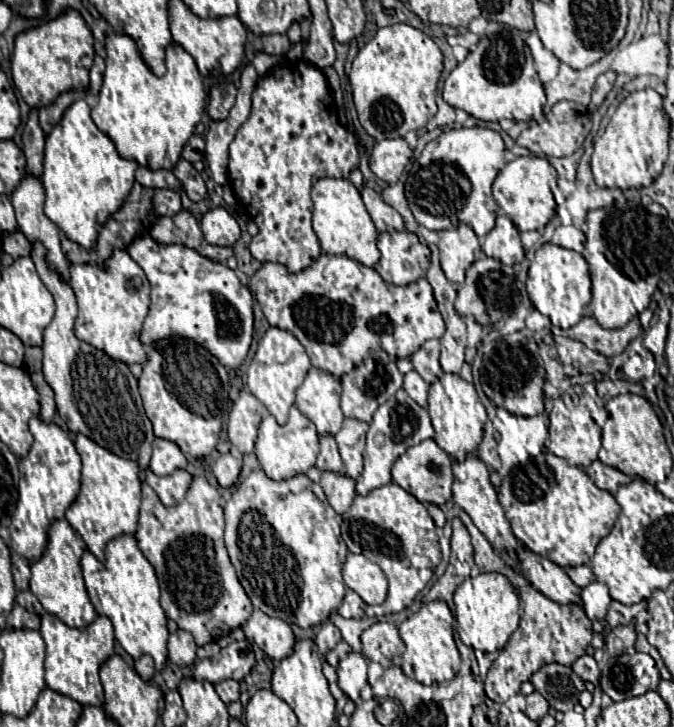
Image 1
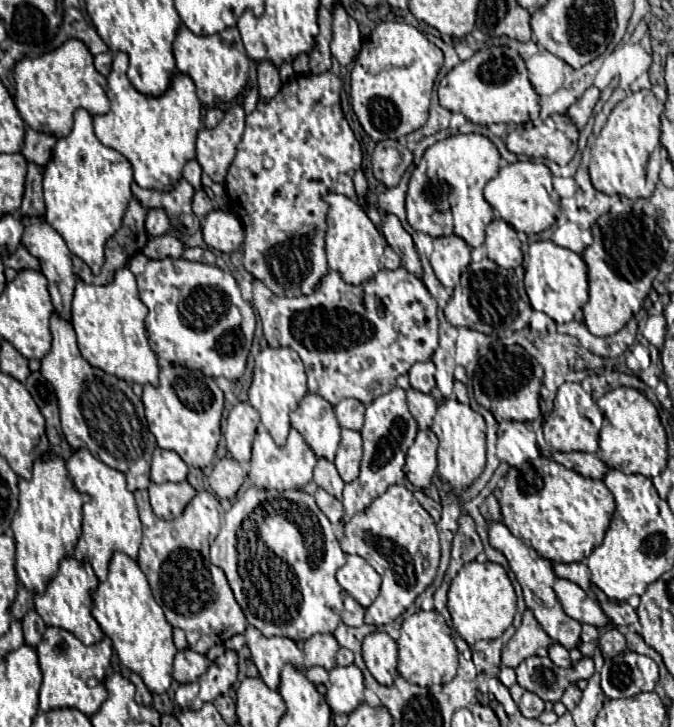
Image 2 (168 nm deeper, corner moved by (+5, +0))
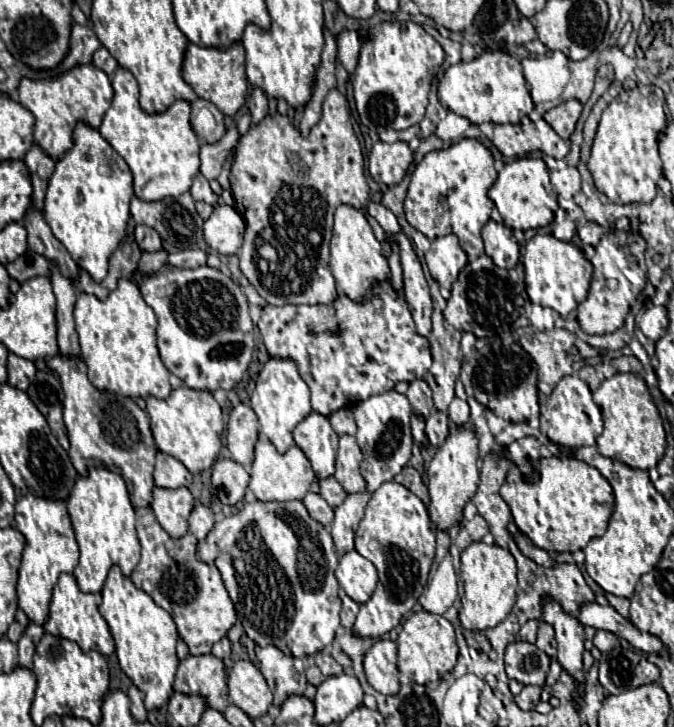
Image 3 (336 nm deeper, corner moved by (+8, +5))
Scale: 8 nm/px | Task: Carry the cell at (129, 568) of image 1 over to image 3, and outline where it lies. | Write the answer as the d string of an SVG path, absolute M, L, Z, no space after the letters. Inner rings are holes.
M112 566L108 572L108 578L102 588L102 604L98 610L108 622L108 628L112 632L122 670L146 694L144 696L146 708L154 710L166 704L172 694L174 672L178 666L176 658L178 630L172 616L164 608L156 606L156 602L144 590L136 588L134 582L128 576L124 576L118 566Z

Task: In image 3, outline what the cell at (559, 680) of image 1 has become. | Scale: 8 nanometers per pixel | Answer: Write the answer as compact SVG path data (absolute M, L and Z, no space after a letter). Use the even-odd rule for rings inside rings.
M514 642L504 654L506 674L520 684L544 686L550 672L550 656L530 642Z

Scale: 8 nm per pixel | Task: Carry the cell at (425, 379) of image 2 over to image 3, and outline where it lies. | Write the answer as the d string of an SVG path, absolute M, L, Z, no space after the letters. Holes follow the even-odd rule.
M424 378L412 380L406 396L408 396L408 400L412 404L412 410L416 414L422 414L424 418L430 416L430 410L434 408L432 406L432 390L430 390L430 386L428 386L428 382Z

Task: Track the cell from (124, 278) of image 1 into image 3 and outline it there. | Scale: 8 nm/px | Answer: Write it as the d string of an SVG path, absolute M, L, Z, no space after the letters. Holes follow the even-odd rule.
M120 278L114 292L108 294L106 300L98 300L94 294L82 292L74 306L74 318L76 318L76 332L80 336L80 350L82 360L88 366L88 378L98 386L100 390L110 390L122 396L130 398L146 398L148 394L154 394L156 398L166 398L170 394L170 382L168 382L168 370L162 364L156 348L156 316L154 310L144 302L140 296L140 290L134 280Z

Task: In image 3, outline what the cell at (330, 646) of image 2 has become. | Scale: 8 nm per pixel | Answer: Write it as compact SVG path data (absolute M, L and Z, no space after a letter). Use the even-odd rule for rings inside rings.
M316 652L316 654L312 654L312 658L314 658L314 664L322 670L324 676L334 676L334 674L342 674L344 672L342 666L326 652Z

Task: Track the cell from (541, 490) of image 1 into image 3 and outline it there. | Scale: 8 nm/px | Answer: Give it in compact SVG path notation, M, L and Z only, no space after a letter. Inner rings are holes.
M542 458L530 476L512 464L500 496L510 506L520 532L546 552L582 550L592 538L606 532L614 508L614 492L608 480L596 468L576 458Z

